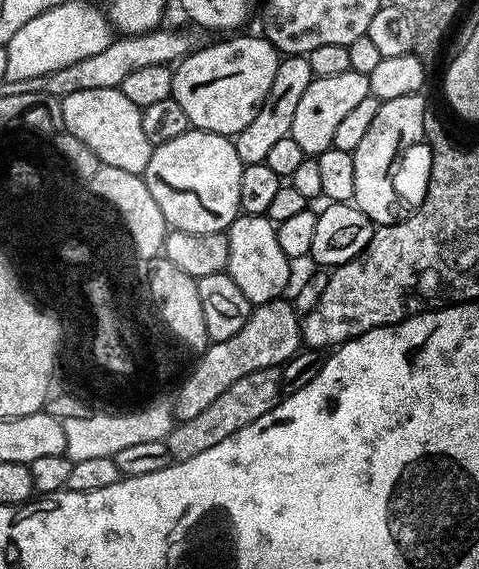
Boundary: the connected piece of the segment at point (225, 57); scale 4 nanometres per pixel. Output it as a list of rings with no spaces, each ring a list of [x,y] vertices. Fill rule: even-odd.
[[[242,34],[231,35],[229,37],[231,40],[210,44],[207,48],[200,49],[199,52],[198,49],[191,51],[190,55],[174,68],[173,98],[176,102],[180,102],[180,107],[188,113],[190,123],[197,131],[211,132],[231,138],[237,136],[240,130],[244,130],[244,126],[248,126],[248,122],[252,122],[252,118],[256,118],[268,90],[272,90],[272,78],[276,78],[280,59],[278,49],[270,45],[265,36],[261,34],[240,35]]]

